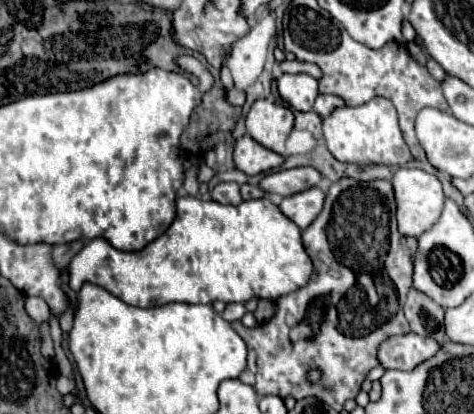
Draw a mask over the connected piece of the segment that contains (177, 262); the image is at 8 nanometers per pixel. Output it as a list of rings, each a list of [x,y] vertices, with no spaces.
[[[185,195],[177,197],[177,217],[171,227],[145,249],[125,253],[111,247],[105,239],[93,239],[81,249],[81,253],[73,257],[69,263],[69,273],[69,287],[73,291],[79,291],[79,287],[89,281],[107,289],[111,295],[123,299],[129,305],[155,307],[171,301],[213,303],[219,299],[225,303],[247,303],[253,297],[277,301],[279,297],[293,293],[301,285],[309,283],[313,263],[305,253],[301,229],[289,217],[285,217],[269,197],[241,201],[239,205],[221,205]]]

